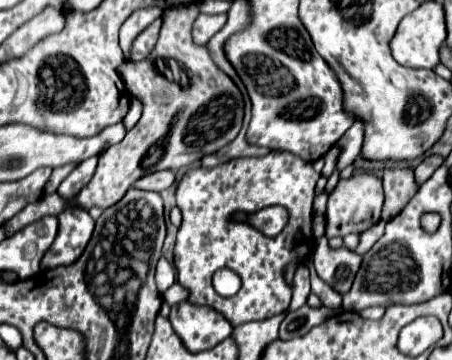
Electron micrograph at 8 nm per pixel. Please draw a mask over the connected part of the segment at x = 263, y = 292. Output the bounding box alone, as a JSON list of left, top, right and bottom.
[175,152,319,328]

